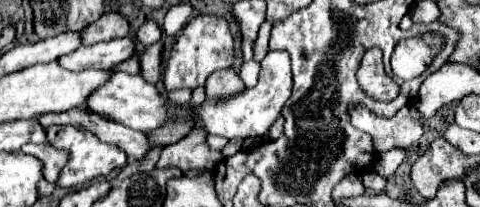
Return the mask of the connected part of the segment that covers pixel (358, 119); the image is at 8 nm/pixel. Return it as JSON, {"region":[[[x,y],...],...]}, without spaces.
{"region":[[[414,103],[404,105],[392,119],[378,117],[366,107],[354,105],[350,107],[350,119],[356,129],[362,129],[378,139],[380,153],[394,149],[394,145],[408,149],[422,137],[422,123],[418,119],[418,109]]]}

